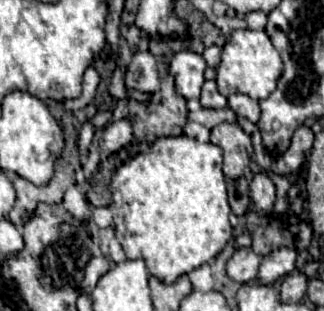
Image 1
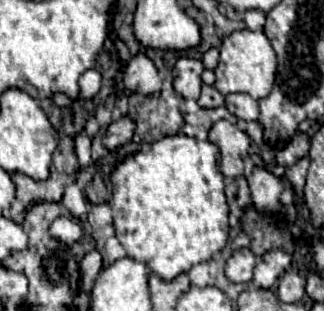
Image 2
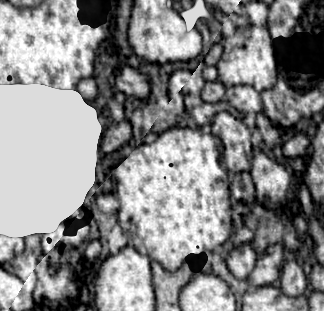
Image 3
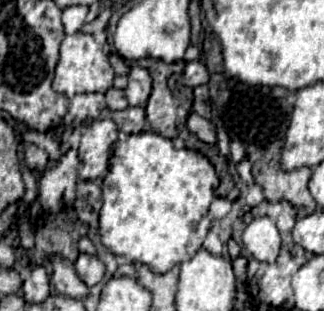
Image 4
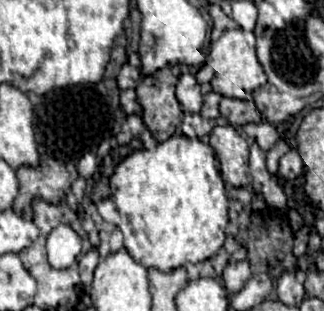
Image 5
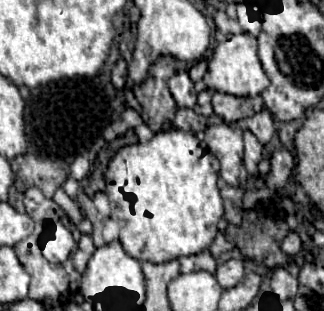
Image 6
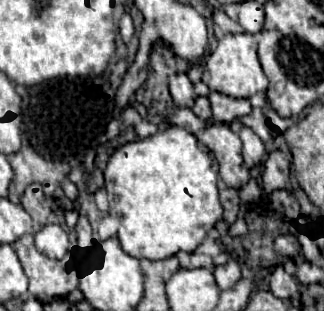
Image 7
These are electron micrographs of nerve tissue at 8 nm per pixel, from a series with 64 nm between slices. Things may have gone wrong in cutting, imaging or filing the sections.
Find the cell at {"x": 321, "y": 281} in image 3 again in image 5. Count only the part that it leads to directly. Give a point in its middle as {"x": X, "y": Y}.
{"x": 321, "y": 285}

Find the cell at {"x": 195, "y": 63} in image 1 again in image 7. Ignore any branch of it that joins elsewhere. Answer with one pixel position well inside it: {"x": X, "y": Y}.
{"x": 183, "y": 91}

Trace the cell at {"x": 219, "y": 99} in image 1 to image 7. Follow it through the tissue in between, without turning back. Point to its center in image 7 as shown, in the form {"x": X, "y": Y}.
{"x": 202, "y": 108}

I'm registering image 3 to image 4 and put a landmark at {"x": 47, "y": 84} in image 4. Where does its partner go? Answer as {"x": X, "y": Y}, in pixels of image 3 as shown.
{"x": 281, "y": 77}

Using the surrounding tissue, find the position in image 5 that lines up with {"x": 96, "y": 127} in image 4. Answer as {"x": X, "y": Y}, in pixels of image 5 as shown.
{"x": 232, "y": 131}

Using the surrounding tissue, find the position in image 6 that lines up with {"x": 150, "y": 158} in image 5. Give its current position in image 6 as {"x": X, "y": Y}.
{"x": 145, "y": 154}

